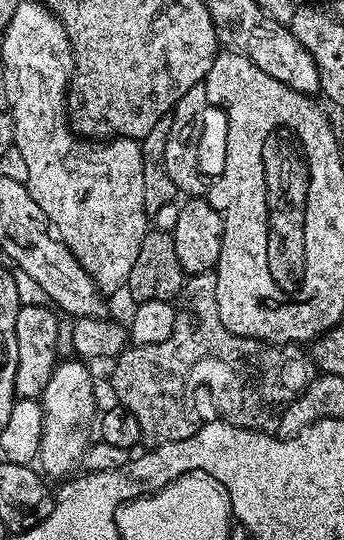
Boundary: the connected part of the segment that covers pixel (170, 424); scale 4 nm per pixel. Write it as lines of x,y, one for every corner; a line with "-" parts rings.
211,270
201,274
189,274
185,277
184,287
178,295
178,309
174,320
174,330
162,344
146,344
145,346
129,345
120,354
116,355
112,366
112,390
116,393
115,401
126,407
138,419
140,437
145,447
151,448
170,444
174,440
186,440
186,436
194,436
198,428
202,428
206,422
228,422
232,426
241,426
247,430
272,432
280,425
280,418
286,412
286,408
299,396
312,382
318,373
318,367
312,360
311,353
300,344
277,344
275,342
263,342
261,338
243,338
226,328
222,324
222,316
218,316
218,300
216,299
216,275

